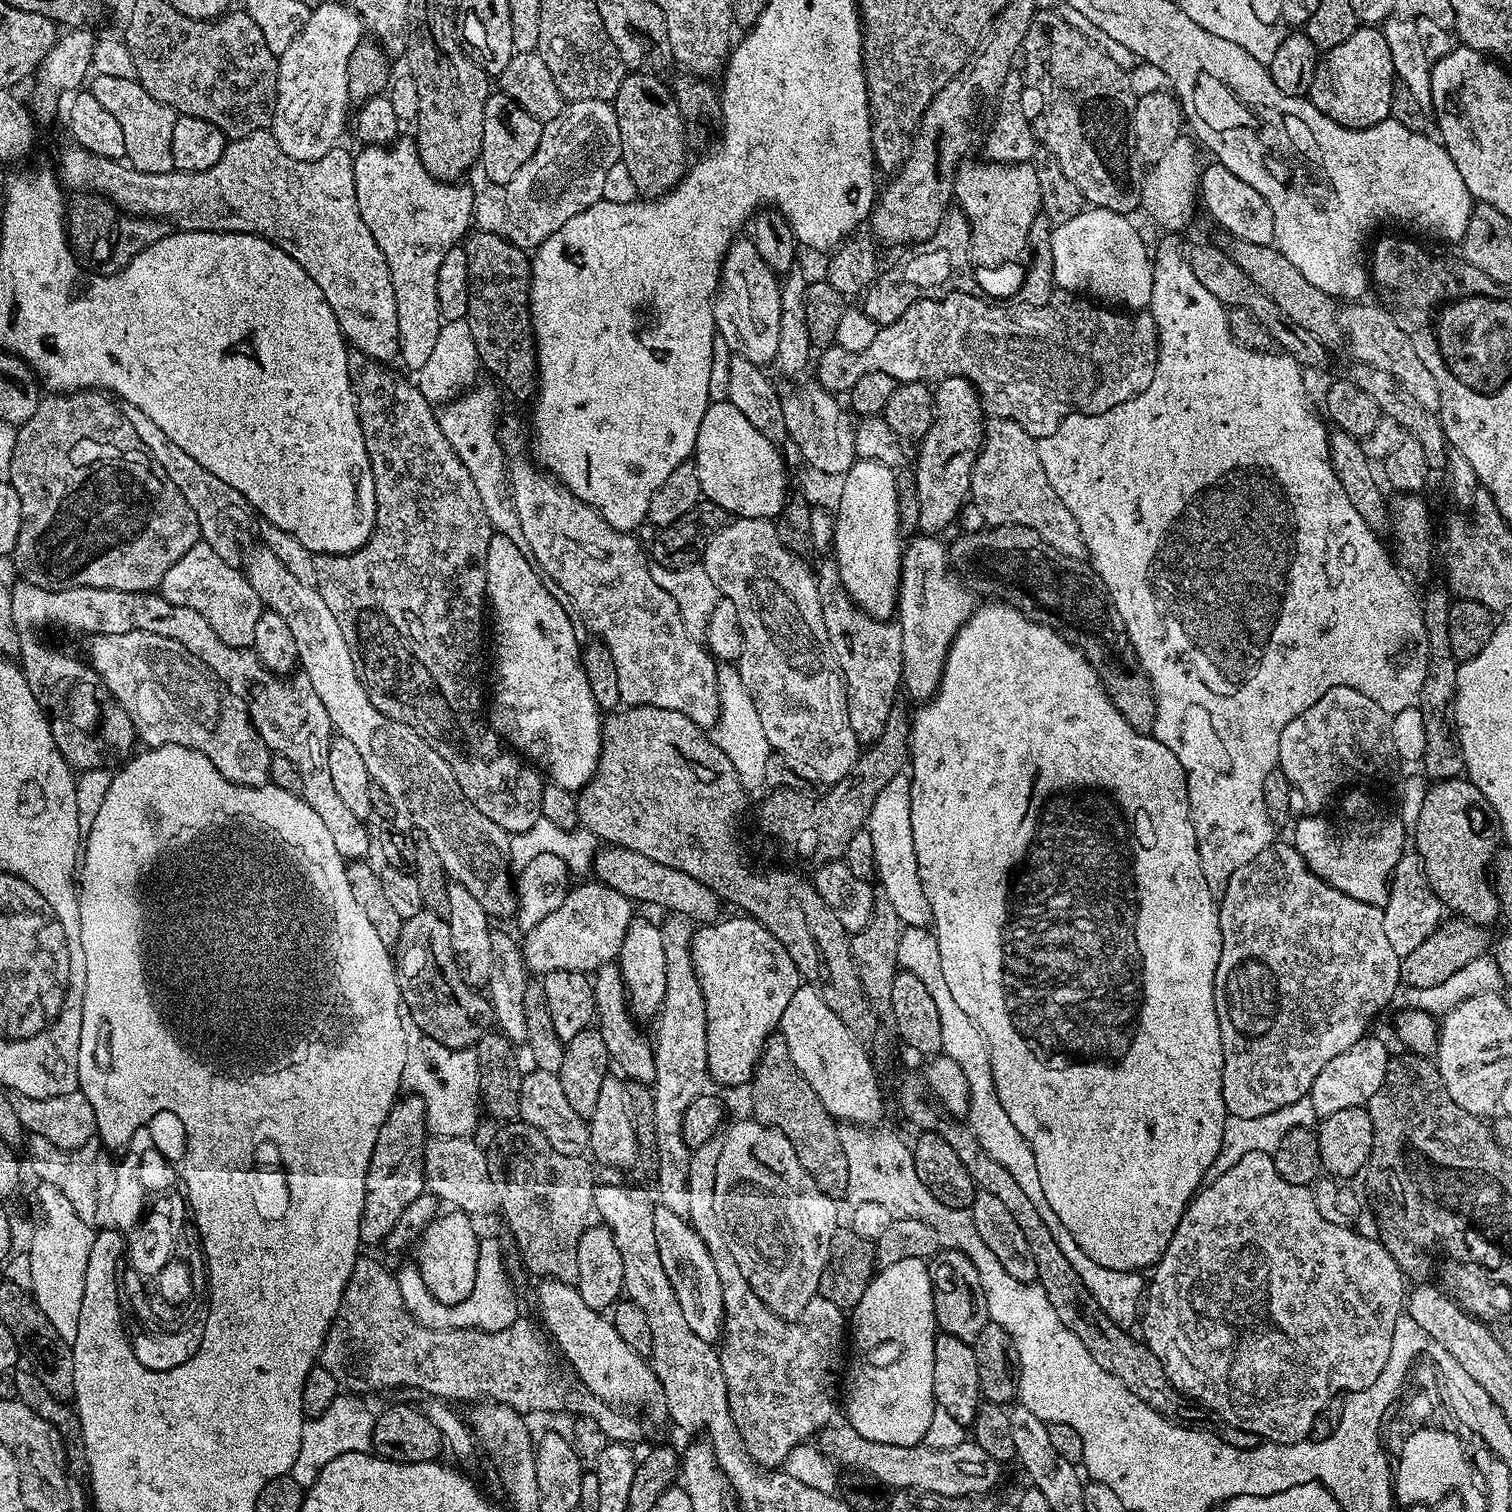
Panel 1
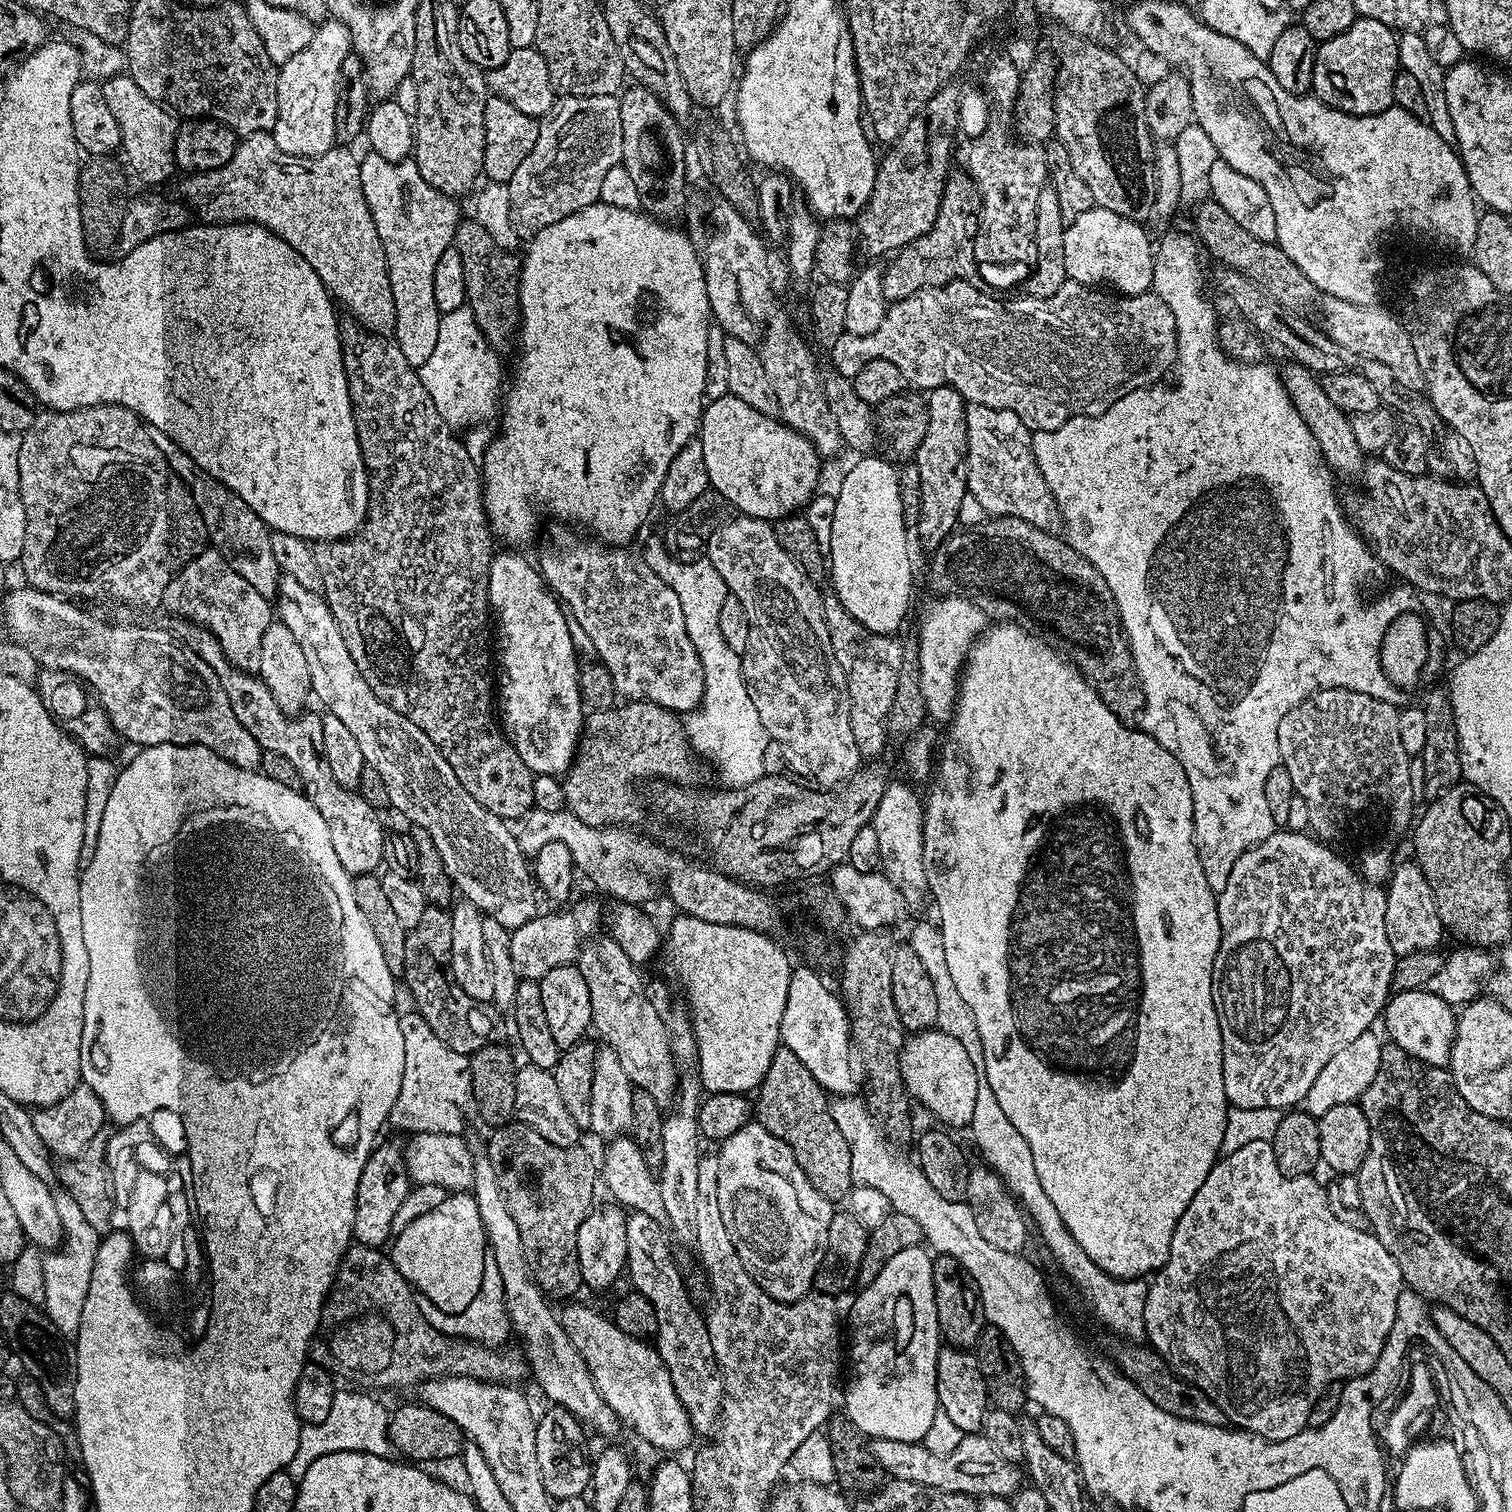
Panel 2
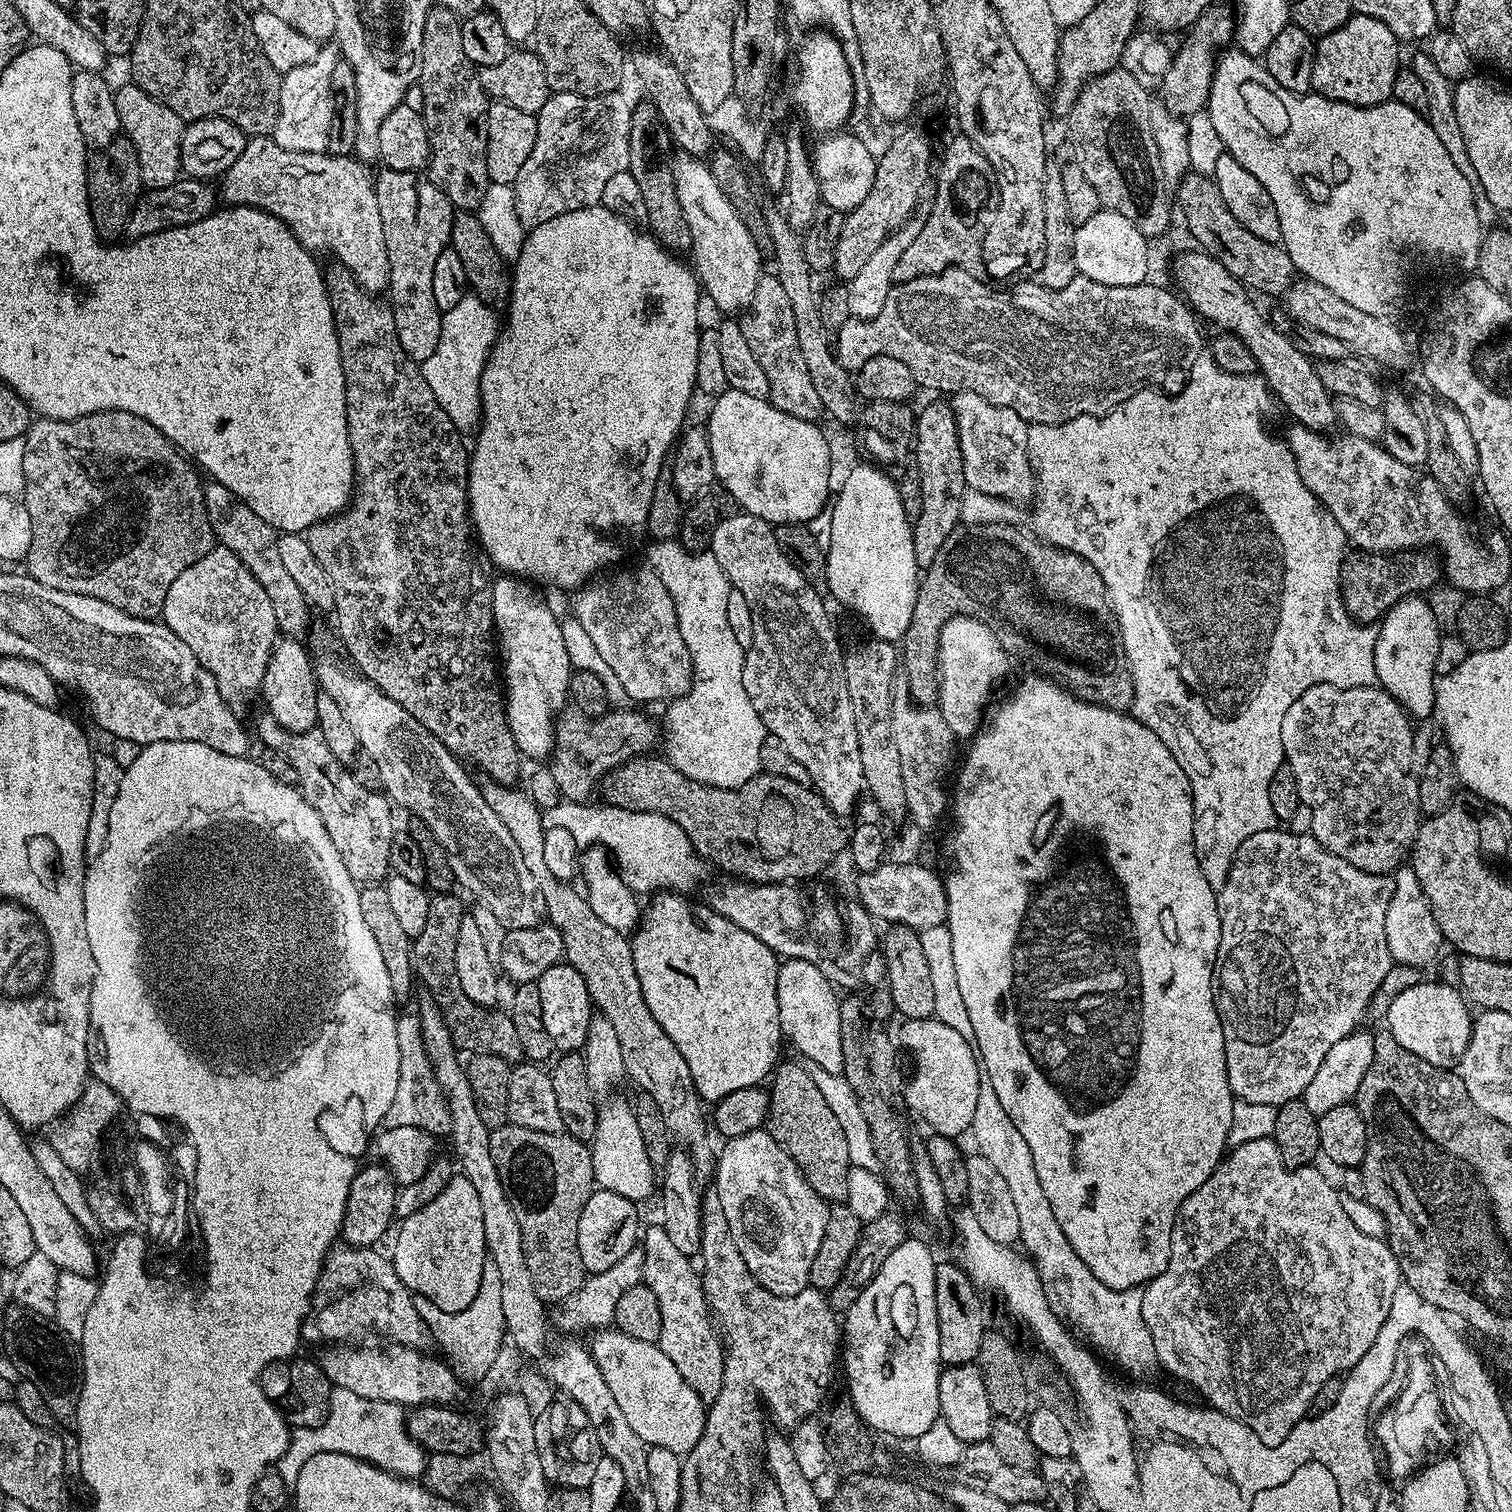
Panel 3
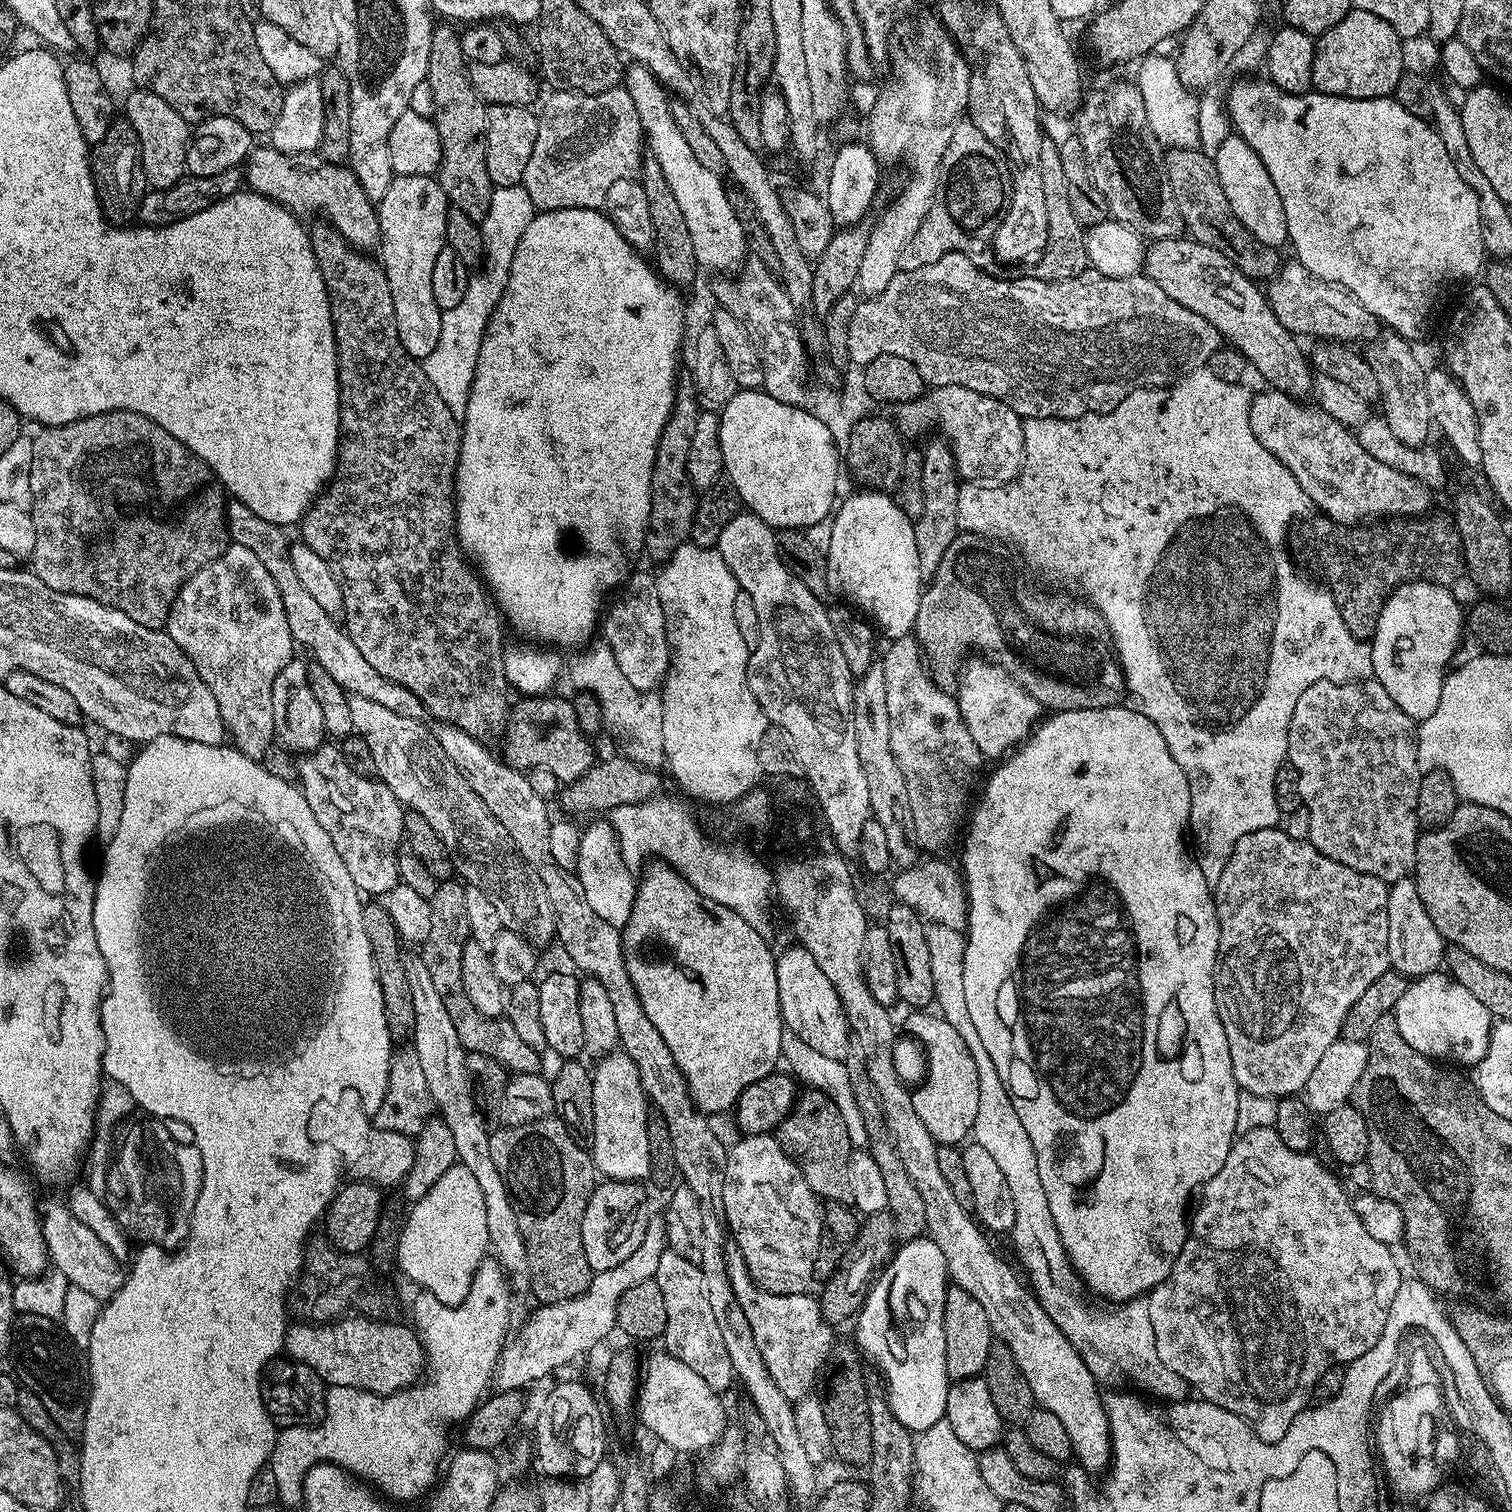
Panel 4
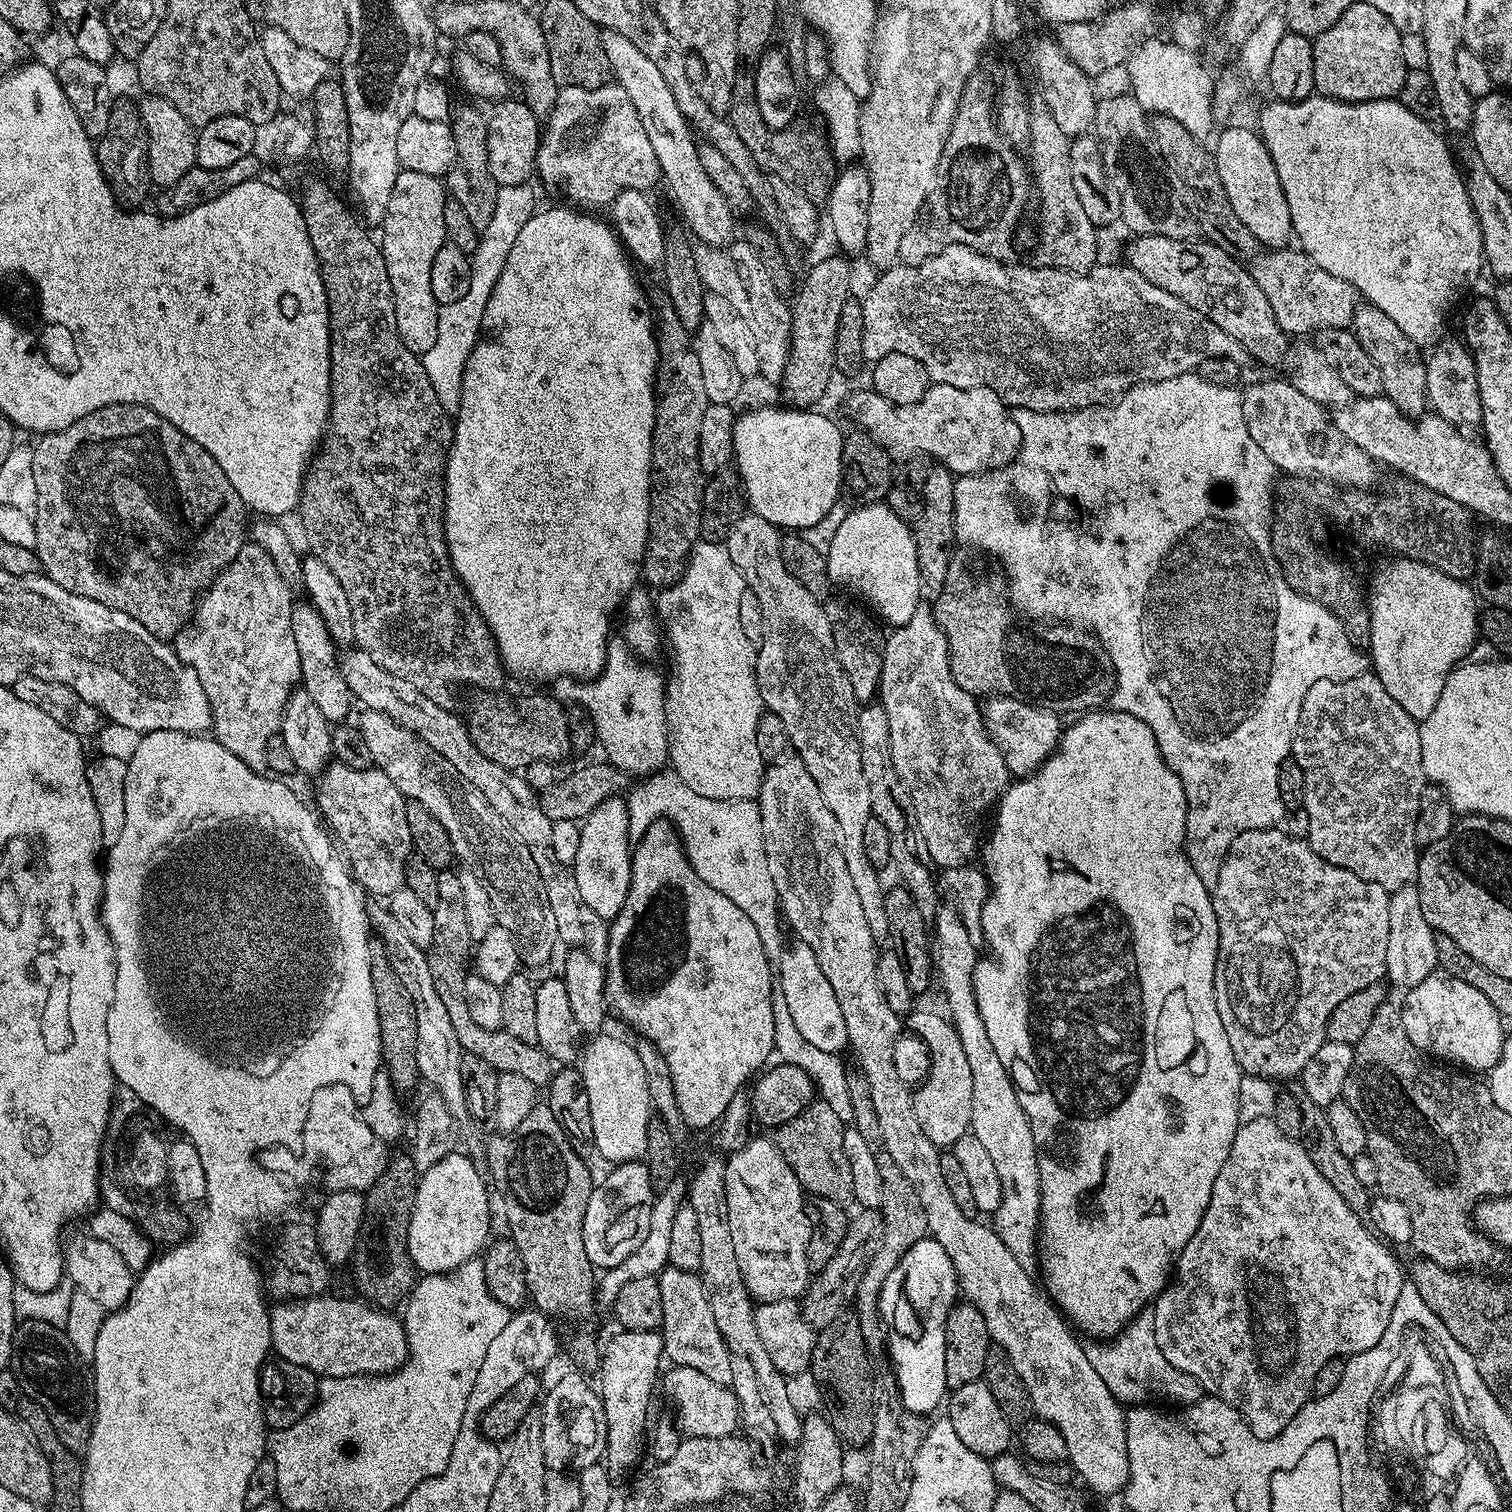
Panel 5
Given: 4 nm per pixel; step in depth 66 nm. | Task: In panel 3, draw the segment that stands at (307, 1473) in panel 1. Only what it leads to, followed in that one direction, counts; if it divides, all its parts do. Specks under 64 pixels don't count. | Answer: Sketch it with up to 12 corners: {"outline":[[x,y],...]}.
{"outline":[[332,1389],[322,1426],[291,1429],[278,1465],[294,1486],[306,1458],[350,1454],[423,1477],[401,1405]]}

